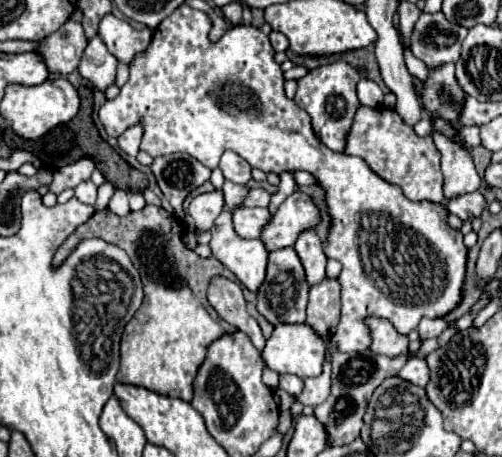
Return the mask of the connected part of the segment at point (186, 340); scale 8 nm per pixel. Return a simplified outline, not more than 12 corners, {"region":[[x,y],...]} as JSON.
{"region":[[102,209],[86,237],[128,253],[144,301],[122,333],[118,381],[190,401],[214,321],[168,247],[174,215]]}

